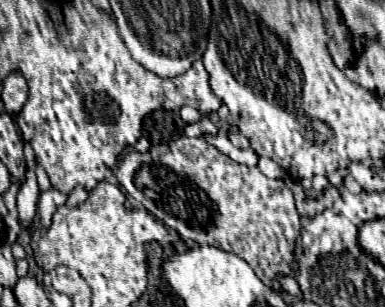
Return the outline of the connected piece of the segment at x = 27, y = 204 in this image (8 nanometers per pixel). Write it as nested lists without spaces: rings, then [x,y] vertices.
[[[28,166],[26,174],[24,174],[24,182],[22,182],[22,186],[20,186],[18,194],[16,194],[18,218],[20,218],[22,228],[26,228],[26,230],[32,228],[32,222],[34,222],[34,216],[36,216],[38,196],[40,196],[40,190],[38,190],[38,184],[36,184],[34,166]]]

